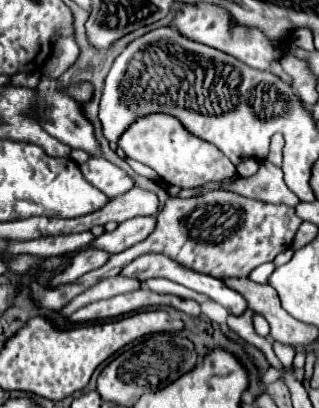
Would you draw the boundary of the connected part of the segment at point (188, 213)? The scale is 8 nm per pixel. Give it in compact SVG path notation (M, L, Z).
M210 191L204 193L202 197L190 197L190 199L170 197L164 209L156 217L156 229L142 243L110 257L106 265L82 275L78 281L70 285L46 289L40 283L32 283L30 289L40 307L58 311L64 305L68 305L76 295L96 285L100 279L118 275L132 259L144 255L146 251L158 251L170 255L184 267L190 267L192 271L206 273L218 279L222 275L248 277L252 269L256 269L266 261L272 261L278 253L286 251L292 245L292 239L300 223L302 219L294 213L292 207L246 199L230 191Z

